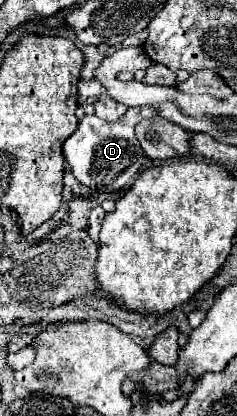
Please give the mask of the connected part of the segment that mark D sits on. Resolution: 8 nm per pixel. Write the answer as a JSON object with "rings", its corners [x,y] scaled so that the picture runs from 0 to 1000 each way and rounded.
{"rings":[[[549,257],[506,286],[506,296],[456,296],[422,286],[414,276],[363,276],[338,296],[329,310],[270,339],[270,382],[312,416],[312,425],[405,459],[430,464],[489,464],[523,454],[591,411],[616,373],[565,325],[565,300],[599,286],[650,281],[658,267],[641,257]]]}

